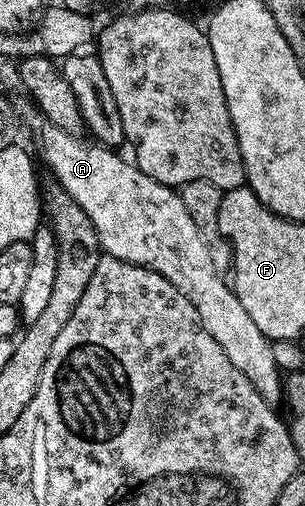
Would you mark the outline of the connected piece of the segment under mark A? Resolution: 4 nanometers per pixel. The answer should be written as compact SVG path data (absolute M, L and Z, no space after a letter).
M50 124L42 125L41 152L45 156L45 162L53 169L53 174L58 185L64 188L69 196L91 216L91 224L101 241L102 251L110 258L127 260L140 266L150 266L159 276L171 280L187 300L199 312L199 320L211 336L215 336L215 344L223 348L227 360L235 364L255 384L255 392L263 396L270 404L277 404L283 398L283 371L275 364L275 356L271 353L271 340L263 332L259 332L255 320L251 320L247 308L239 304L239 296L233 291L232 285L223 279L222 271L215 268L211 260L211 252L199 232L195 228L195 220L183 208L183 200L180 193L172 186L159 184L159 180L151 180L128 157L120 158L116 149L98 144L85 136L78 136L71 132L65 132L63 128Z

